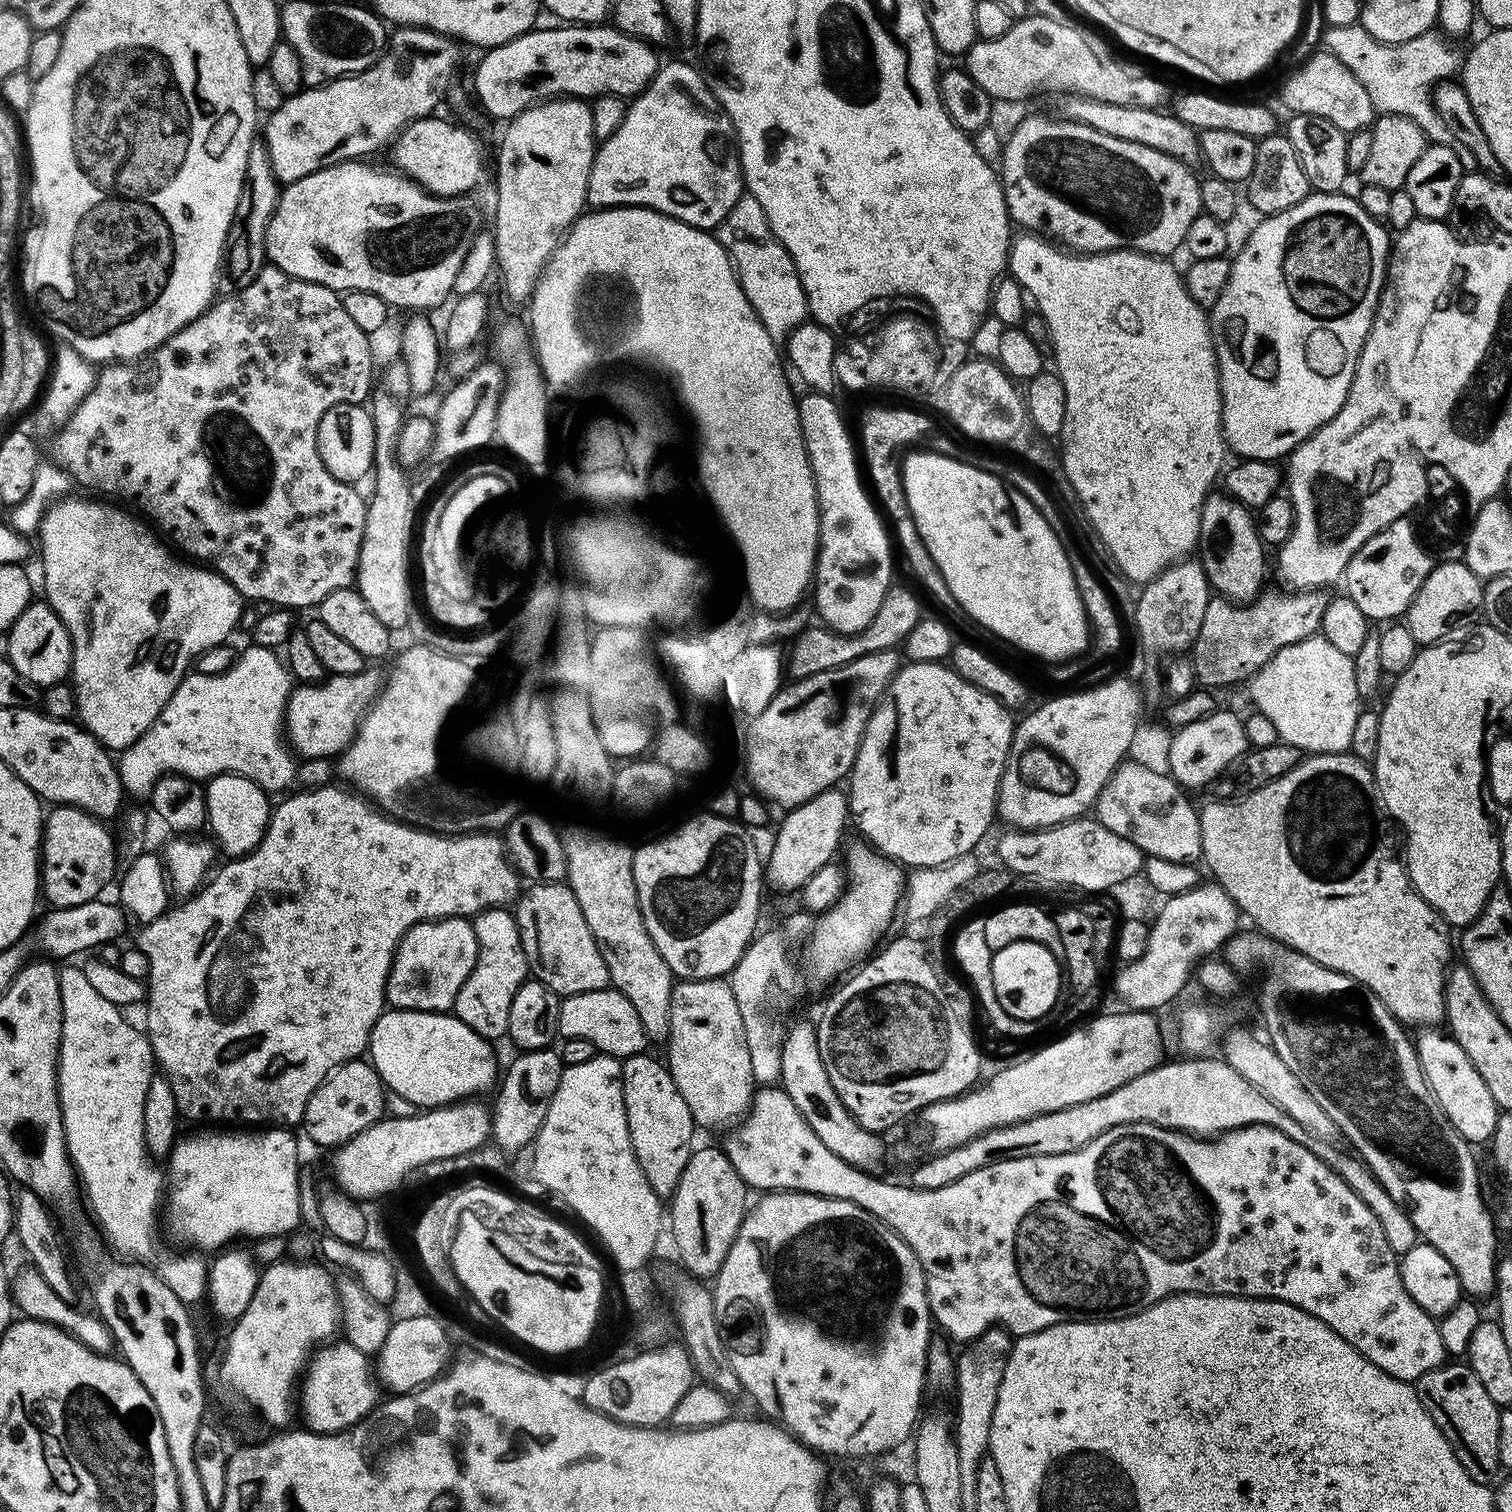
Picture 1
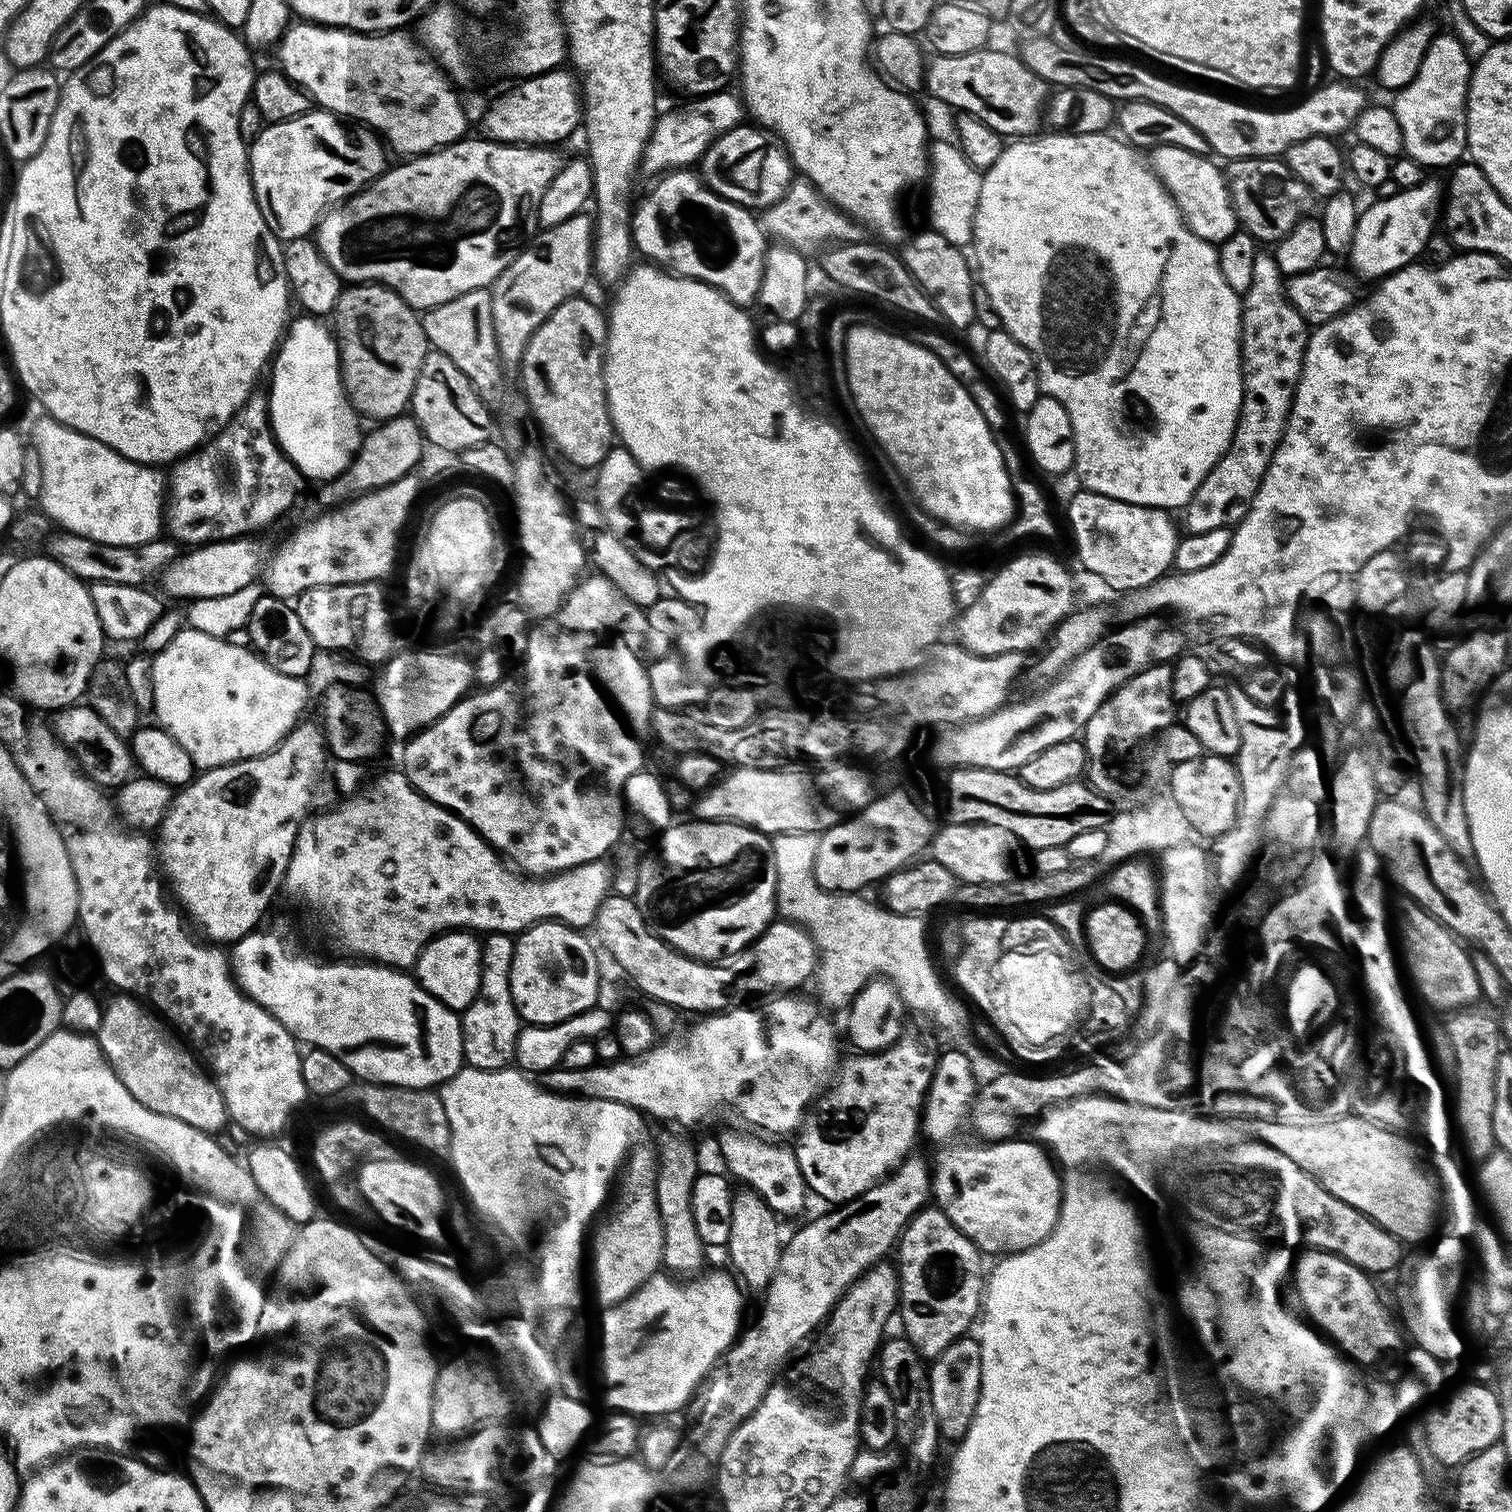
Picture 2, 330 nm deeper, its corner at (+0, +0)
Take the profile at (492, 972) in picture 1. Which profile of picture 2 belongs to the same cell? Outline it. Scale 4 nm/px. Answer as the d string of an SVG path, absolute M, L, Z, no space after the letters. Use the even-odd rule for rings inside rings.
M490 932L483 937L482 974L476 1001L460 1016L464 1064L494 1072L513 1063L516 1039L520 1037L522 1021L516 1012L510 990L510 966L516 949L515 939L506 932Z

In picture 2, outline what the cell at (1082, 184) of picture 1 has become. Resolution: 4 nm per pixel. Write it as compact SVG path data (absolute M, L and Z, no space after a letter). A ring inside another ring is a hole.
M1157 144L1151 149L1151 163L1154 171L1164 181L1165 188L1182 205L1188 229L1206 243L1219 246L1230 239L1238 231L1236 212L1232 209L1232 199L1226 198L1228 181L1225 173L1211 168L1199 155L1186 151L1185 148L1175 148L1169 144Z

